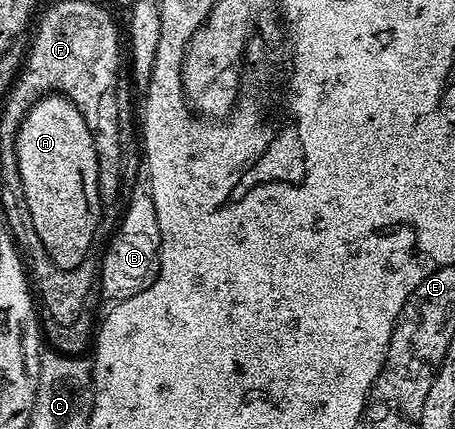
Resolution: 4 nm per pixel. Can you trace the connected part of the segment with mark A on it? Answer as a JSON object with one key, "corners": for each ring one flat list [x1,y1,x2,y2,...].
{"corners":[[40,98,20,122,16,134,17,166,20,168,21,186,25,202,29,204,33,228,48,257,58,268,73,270,92,255,91,243,99,228,99,179,97,178,98,156,94,148,93,134,85,124,81,110,66,98]]}

